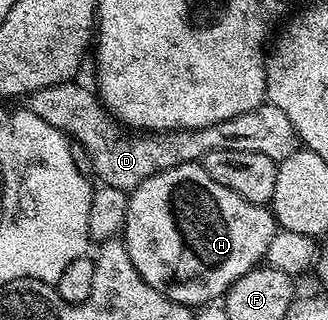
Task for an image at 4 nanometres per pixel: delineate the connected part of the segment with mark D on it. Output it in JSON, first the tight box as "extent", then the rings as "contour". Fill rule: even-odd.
{"extent":[29,81,301,193],"contour":[[[64,81],[46,87],[32,93],[29,107],[49,121],[53,129],[62,131],[69,139],[84,147],[85,153],[91,158],[94,178],[99,178],[98,182],[104,187],[129,193],[149,176],[177,165],[198,162],[209,152],[255,152],[279,162],[287,160],[301,147],[292,122],[281,109],[268,103],[199,130],[132,133],[121,126],[119,120],[100,102],[98,94],[88,87],[82,87],[79,81]]]}

